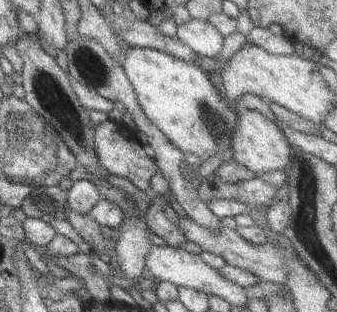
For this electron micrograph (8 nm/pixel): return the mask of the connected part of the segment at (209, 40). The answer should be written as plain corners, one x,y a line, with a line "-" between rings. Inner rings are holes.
190,19
176,27
175,39
194,54
214,58
220,53
223,37
206,21

